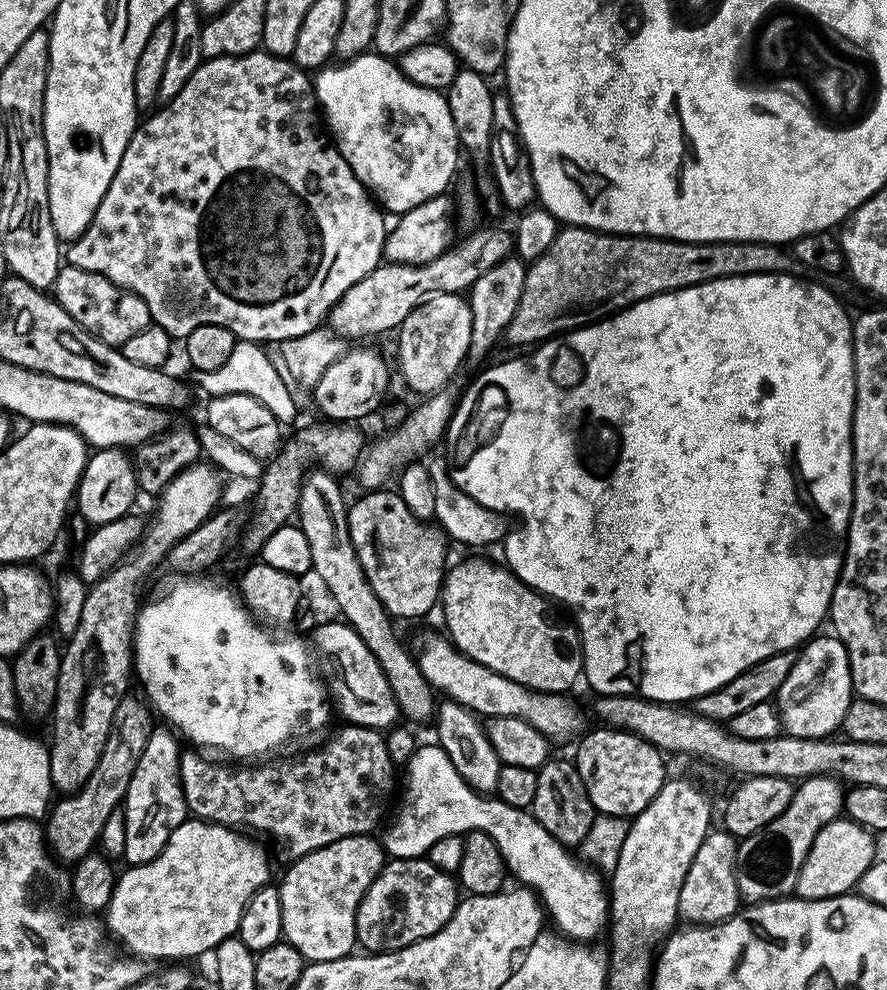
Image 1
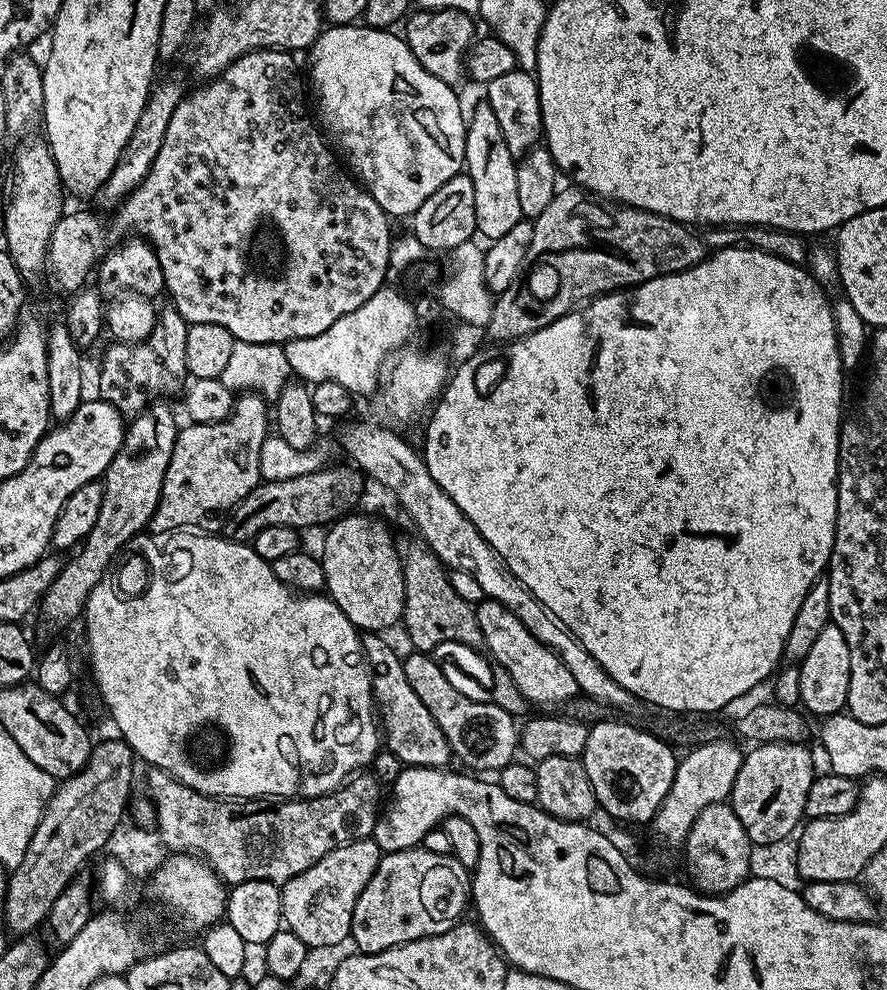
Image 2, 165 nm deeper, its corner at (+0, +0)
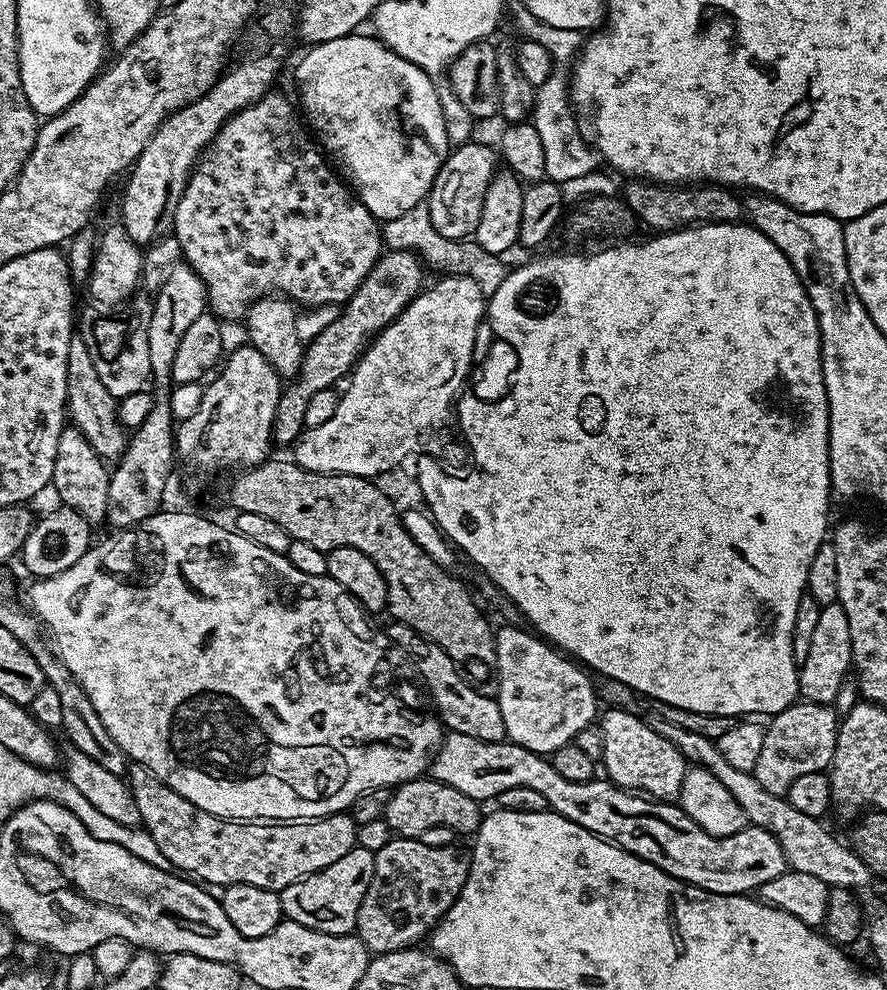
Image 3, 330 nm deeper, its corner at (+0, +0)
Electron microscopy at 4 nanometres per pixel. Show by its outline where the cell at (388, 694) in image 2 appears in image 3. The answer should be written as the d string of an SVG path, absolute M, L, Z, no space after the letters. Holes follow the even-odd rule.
M448 732L445 735L444 745L435 749L430 760L431 779L438 782L446 782L454 786L454 790L462 790L469 798L481 802L495 801L502 790L510 790L513 786L526 786L530 790L542 794L546 798L549 809L560 816L570 818L570 822L578 822L586 830L590 830L596 836L624 848L630 854L658 866L666 874L678 878L683 884L693 884L707 892L713 892L719 896L743 896L759 890L766 882L778 878L788 868L788 862L783 856L782 846L774 834L768 833L762 828L749 826L738 830L738 834L729 836L711 836L690 818L690 814L683 812L676 802L654 800L644 794L637 794L629 789L620 788L607 778L593 778L586 782L570 782L562 778L558 770L554 770L551 759L547 755L526 750L526 746L513 744L505 738L498 742L486 742L478 738L470 738L470 734L458 734Z

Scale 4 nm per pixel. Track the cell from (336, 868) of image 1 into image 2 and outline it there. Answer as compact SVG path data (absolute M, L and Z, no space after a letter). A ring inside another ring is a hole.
M351 840L334 849L326 858L314 862L310 870L302 870L282 885L280 911L287 931L294 933L309 949L332 948L349 939L354 906L366 890L366 882L378 870L382 853L375 840Z

